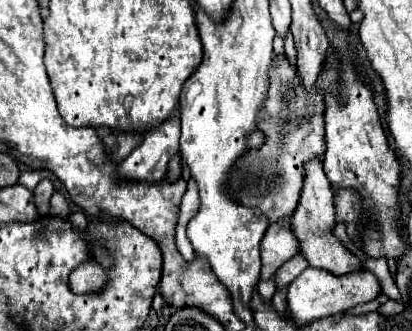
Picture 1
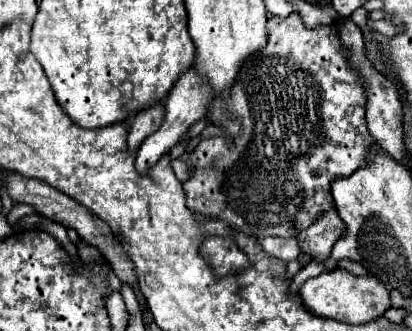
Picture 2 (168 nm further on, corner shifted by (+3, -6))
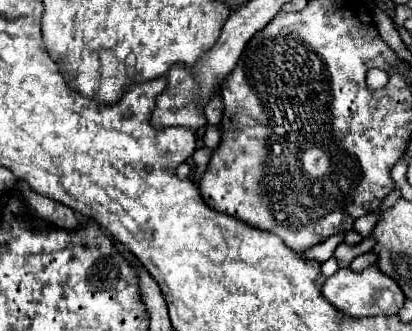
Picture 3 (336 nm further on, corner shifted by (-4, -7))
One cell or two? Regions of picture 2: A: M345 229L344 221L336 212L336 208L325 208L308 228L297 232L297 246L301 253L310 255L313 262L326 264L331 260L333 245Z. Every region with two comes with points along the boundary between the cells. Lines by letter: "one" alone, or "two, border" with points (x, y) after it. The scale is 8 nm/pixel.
A: one

